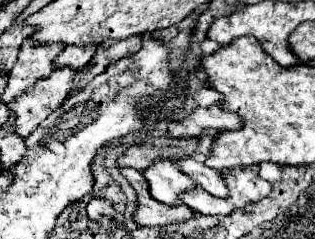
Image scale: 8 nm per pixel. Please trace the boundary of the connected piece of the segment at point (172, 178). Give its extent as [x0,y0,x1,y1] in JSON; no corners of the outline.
[143,159,195,205]

